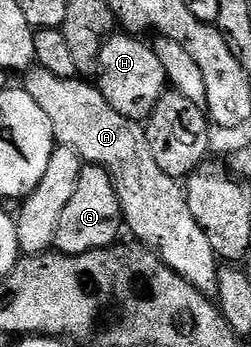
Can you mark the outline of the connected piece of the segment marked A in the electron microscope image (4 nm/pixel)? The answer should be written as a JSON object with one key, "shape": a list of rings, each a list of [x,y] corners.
{"shape":[[[32,68],[24,78],[27,79],[21,82],[22,89],[27,90],[45,116],[49,116],[56,143],[73,148],[84,163],[107,171],[115,184],[126,229],[128,226],[135,233],[134,241],[154,250],[166,266],[189,280],[202,294],[218,295],[220,263],[205,232],[201,232],[201,224],[197,224],[193,212],[189,212],[184,187],[157,168],[157,160],[153,160],[153,152],[149,152],[146,129],[132,118],[121,116],[121,112],[113,112],[98,85],[91,83],[90,86],[87,83],[90,81],[82,77],[58,78],[53,72]]]}

